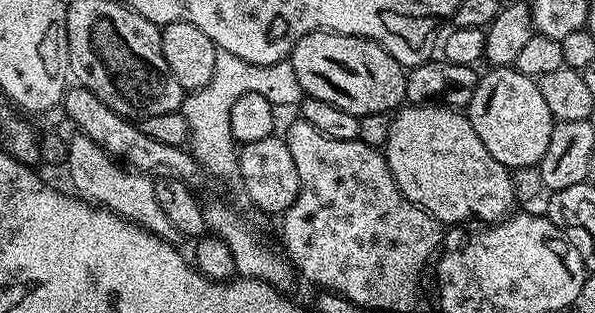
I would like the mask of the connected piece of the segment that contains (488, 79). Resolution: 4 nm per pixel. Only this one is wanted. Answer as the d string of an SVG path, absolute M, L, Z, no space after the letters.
M508 66L487 71L479 77L468 107L468 117L472 128L476 128L476 136L480 136L480 144L492 152L501 166L537 166L544 152L548 152L548 140L552 140L555 124L548 104L544 104L544 96L540 96L537 81Z

